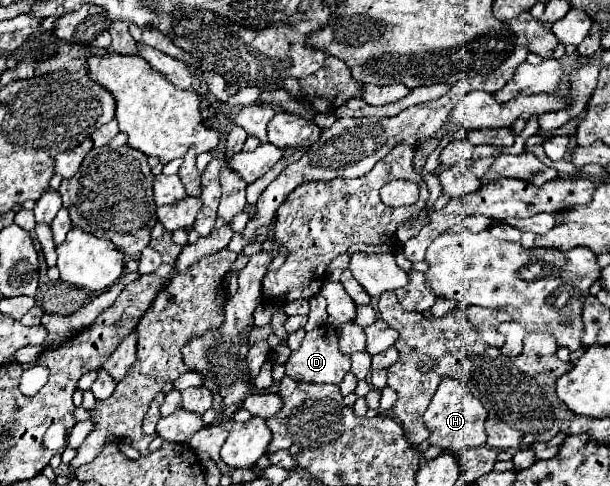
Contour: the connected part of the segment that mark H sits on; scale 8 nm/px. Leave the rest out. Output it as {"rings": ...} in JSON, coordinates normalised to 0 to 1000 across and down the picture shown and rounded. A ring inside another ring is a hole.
{"rings":[[[726,780],[693,850],[693,870],[703,879],[703,912],[726,920],[726,924],[743,924],[749,932],[766,928],[772,920],[785,920],[798,907],[795,891],[795,858],[798,846],[789,833],[789,825],[769,805],[769,796],[752,784],[752,780]]]}

